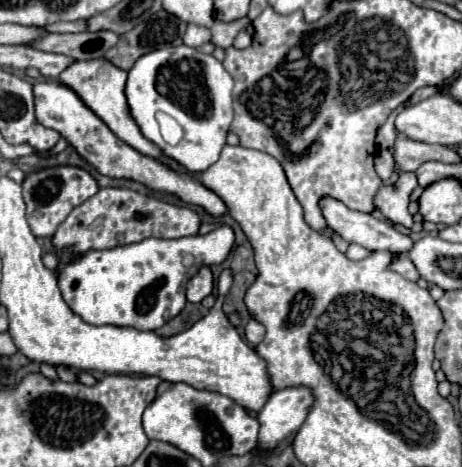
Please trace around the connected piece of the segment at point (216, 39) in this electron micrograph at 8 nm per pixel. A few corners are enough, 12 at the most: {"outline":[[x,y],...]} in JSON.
{"outline":[[215,20],[211,27],[216,47],[228,48],[251,20]]}

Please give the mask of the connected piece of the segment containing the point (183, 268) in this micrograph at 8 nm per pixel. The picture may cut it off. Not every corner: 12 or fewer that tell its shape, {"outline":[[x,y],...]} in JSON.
{"outline":[[234,231],[90,249],[56,269],[90,325],[154,331]]}

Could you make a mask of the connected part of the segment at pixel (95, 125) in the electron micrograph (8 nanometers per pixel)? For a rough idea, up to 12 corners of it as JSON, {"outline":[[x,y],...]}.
{"outline":[[34,85],[36,119],[98,173],[222,217],[192,173],[142,155],[66,85]]}

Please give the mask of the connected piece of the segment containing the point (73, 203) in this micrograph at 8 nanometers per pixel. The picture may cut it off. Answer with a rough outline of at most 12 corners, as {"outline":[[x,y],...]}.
{"outline":[[78,167],[28,173],[22,193],[32,233],[52,237],[98,191]]}

